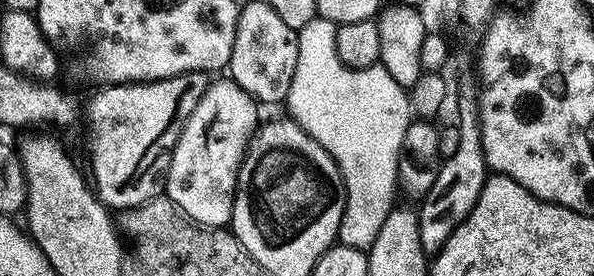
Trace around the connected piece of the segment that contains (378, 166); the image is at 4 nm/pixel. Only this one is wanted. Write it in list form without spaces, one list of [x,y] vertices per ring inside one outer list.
[[[316,17],[299,30],[297,69],[285,100],[290,118],[337,165],[345,185],[345,213],[341,213],[338,242],[366,252],[377,241],[385,217],[396,206],[399,164],[406,129],[413,122],[408,92],[380,65],[355,71],[337,57],[336,23]]]

